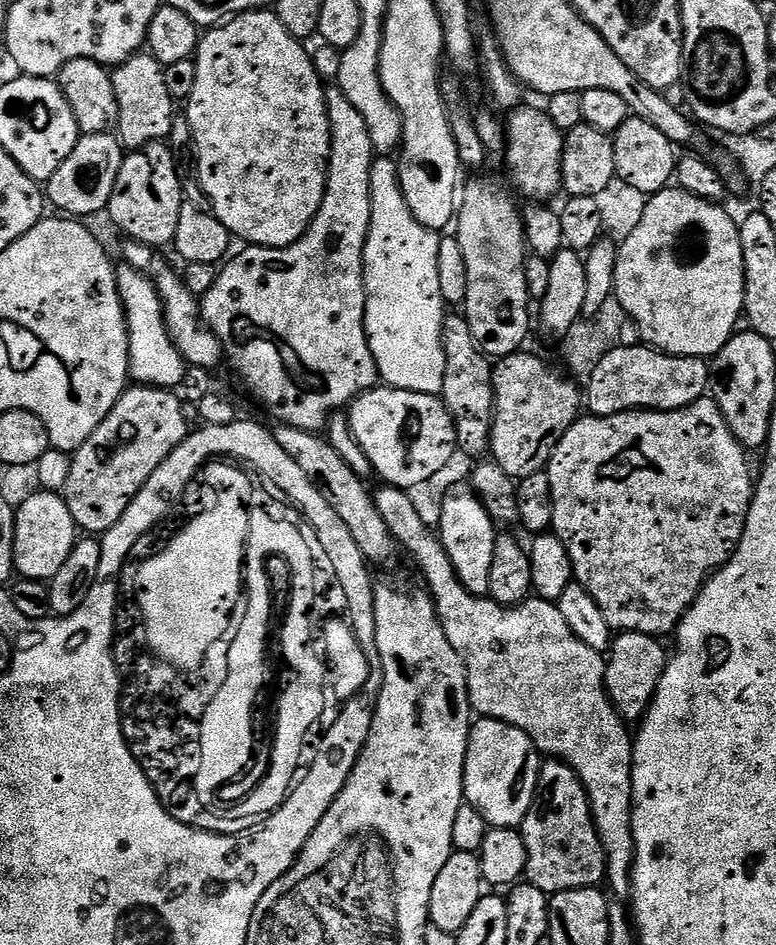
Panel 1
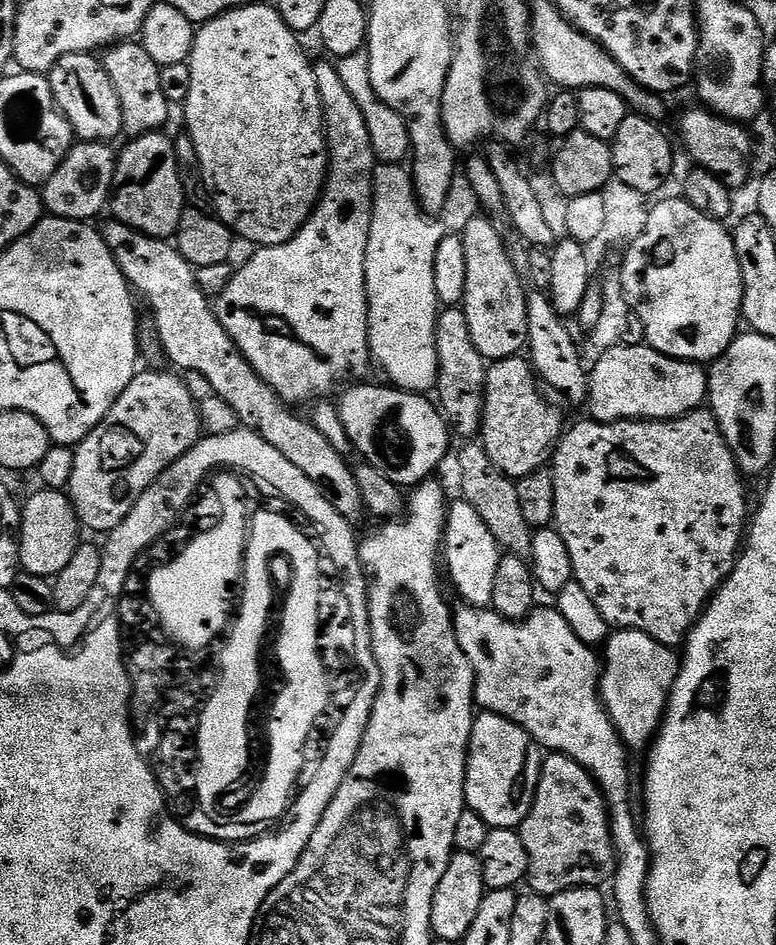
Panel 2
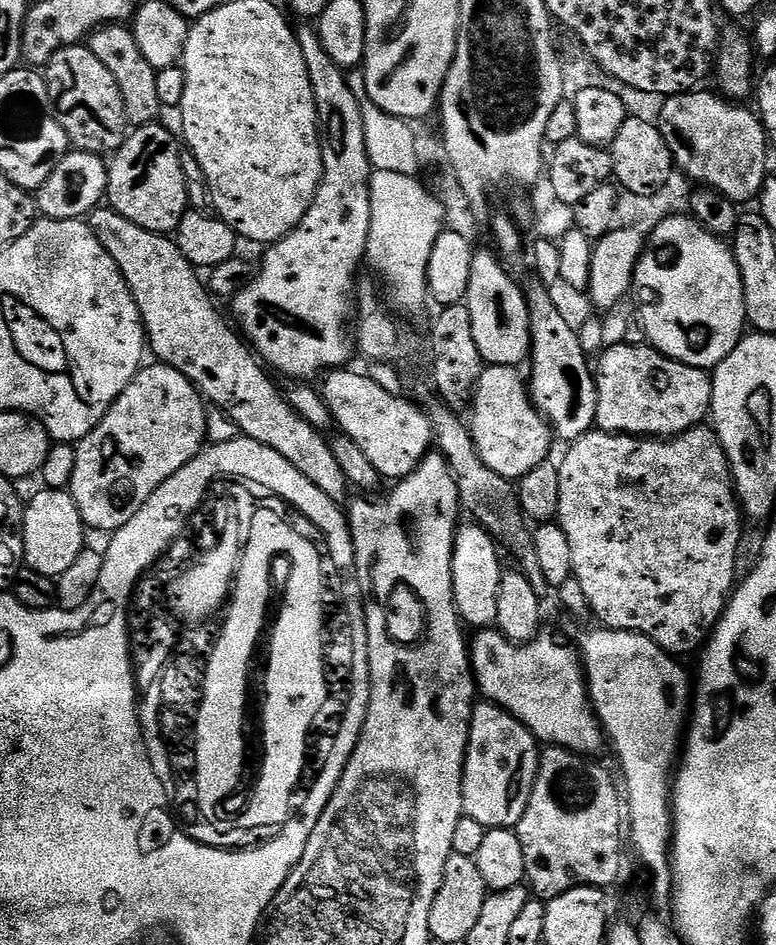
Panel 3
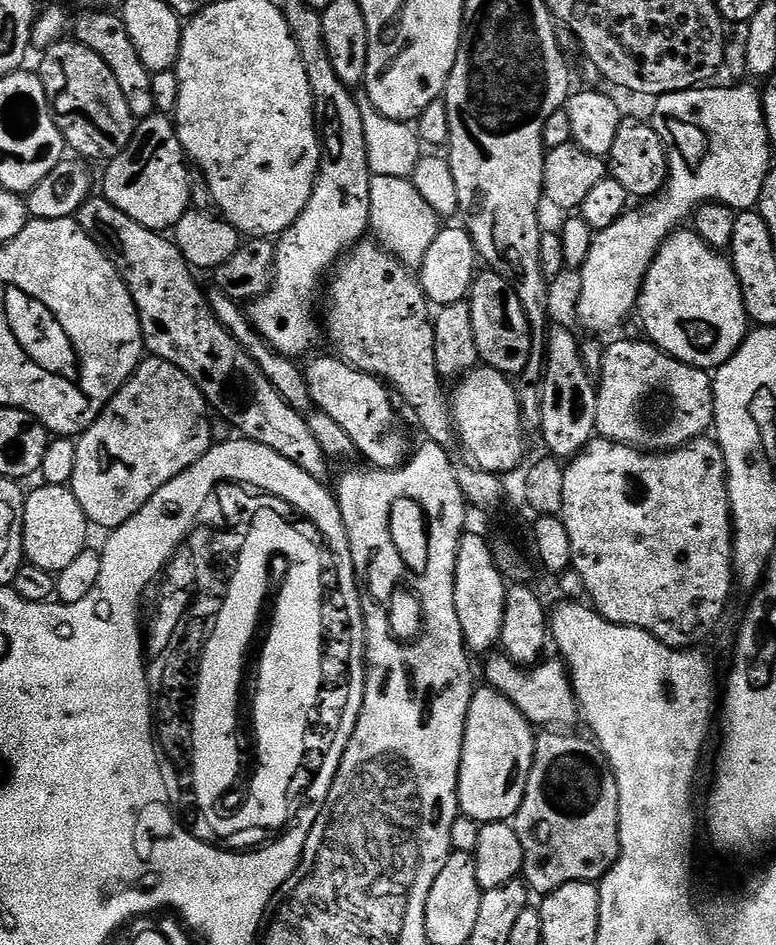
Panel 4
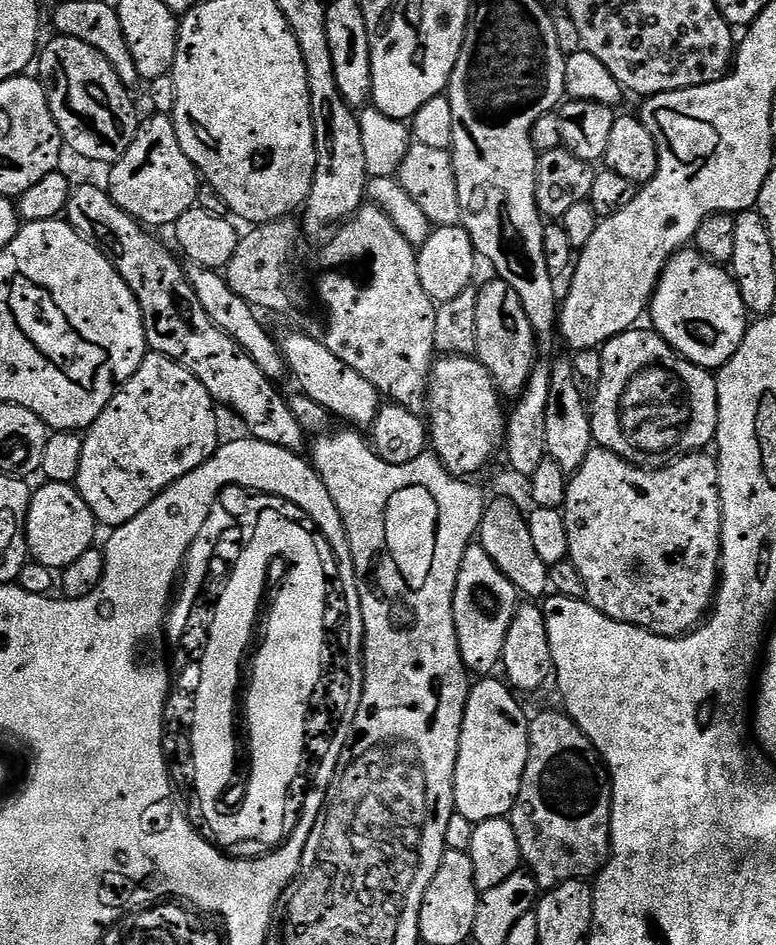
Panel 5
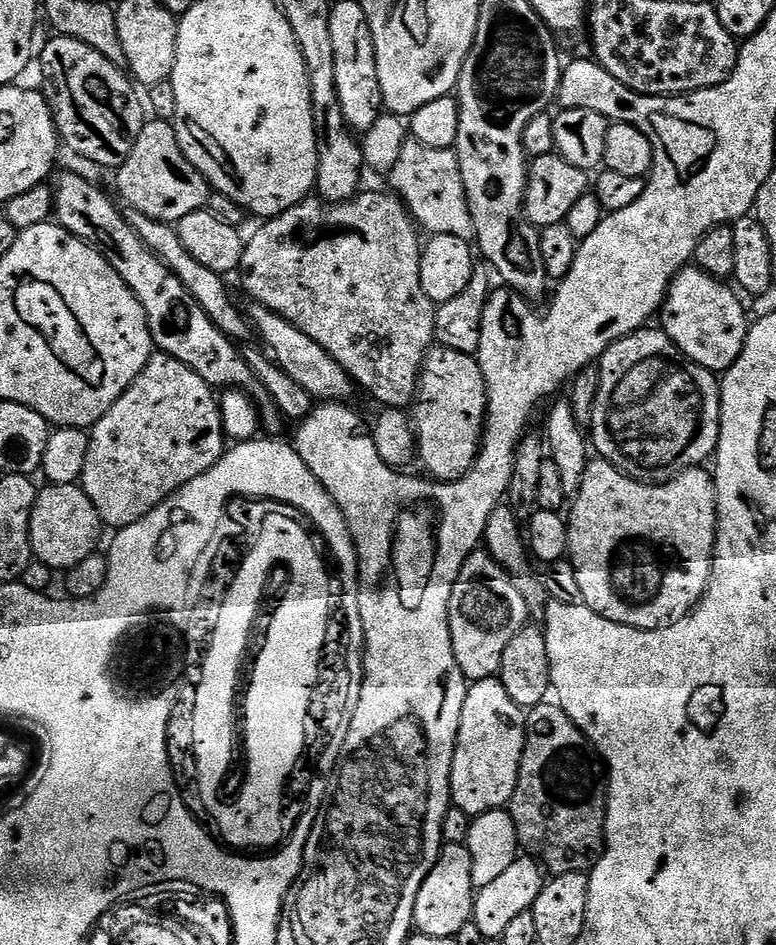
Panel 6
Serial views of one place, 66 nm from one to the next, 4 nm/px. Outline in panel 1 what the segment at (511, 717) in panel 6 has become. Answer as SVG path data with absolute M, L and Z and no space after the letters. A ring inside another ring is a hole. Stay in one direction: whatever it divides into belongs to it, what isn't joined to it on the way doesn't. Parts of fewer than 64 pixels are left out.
M477 719L468 736L466 766L464 767L465 801L471 804L474 810L478 810L478 814L482 814L482 818L486 818L489 829L519 829L526 814L532 809L532 803L536 800L536 793L540 787L541 767L542 753L525 732L501 720Z

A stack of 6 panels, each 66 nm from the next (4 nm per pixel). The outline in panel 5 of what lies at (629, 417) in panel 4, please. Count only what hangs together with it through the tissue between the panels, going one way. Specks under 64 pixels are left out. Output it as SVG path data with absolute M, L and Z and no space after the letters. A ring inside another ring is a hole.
M636 328L623 332L602 345L602 382L595 384L596 397L590 400L592 439L599 447L612 452L628 464L655 470L667 468L675 460L692 452L705 451L715 441L718 390L716 376L709 369L700 368L679 356L655 330L641 330ZM652 350L654 356L660 354L660 368L672 372L672 380L676 384L674 396L668 400L668 394L664 394L660 400L636 406L616 404L620 390L636 370L658 366L658 360L650 362Z

